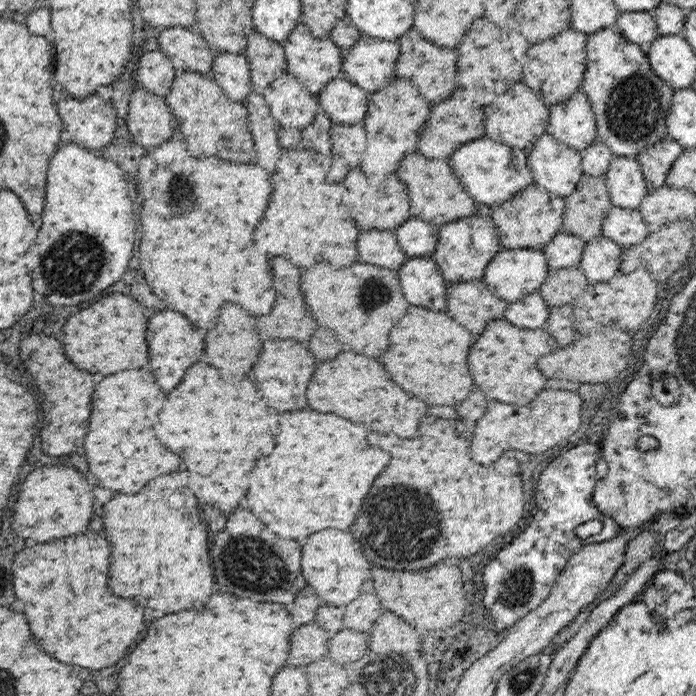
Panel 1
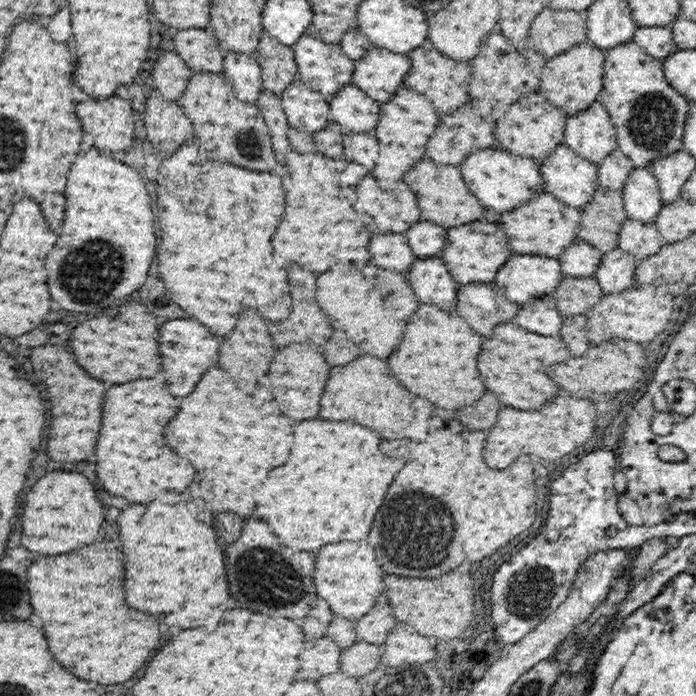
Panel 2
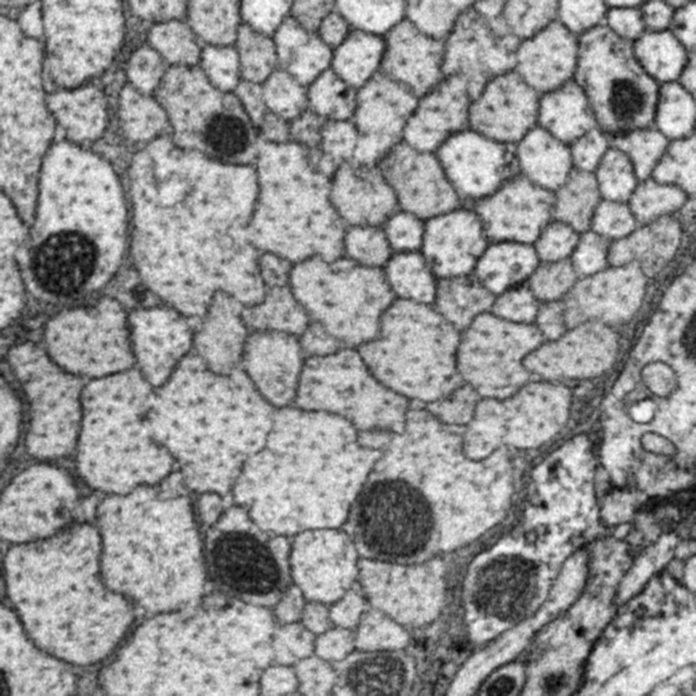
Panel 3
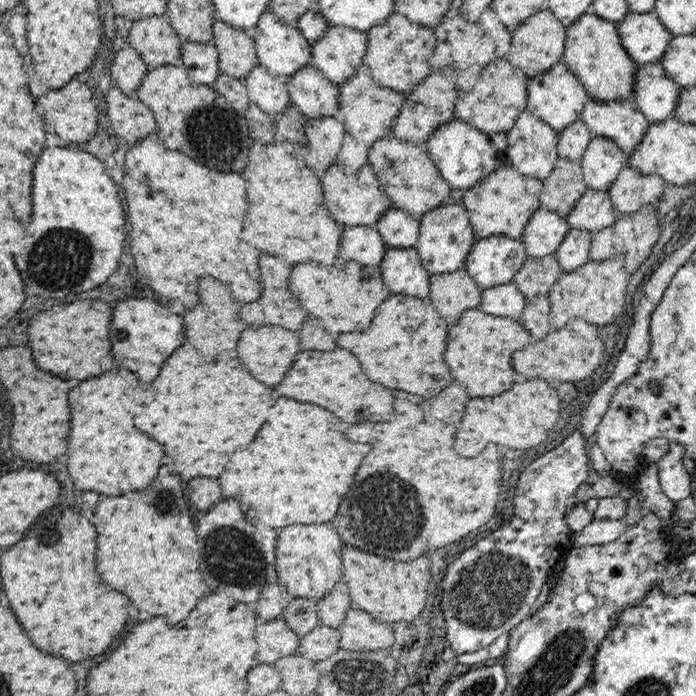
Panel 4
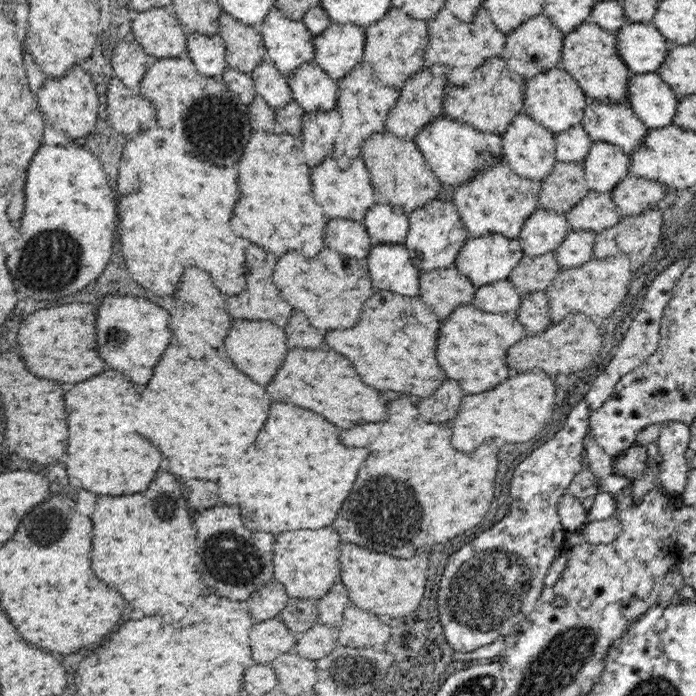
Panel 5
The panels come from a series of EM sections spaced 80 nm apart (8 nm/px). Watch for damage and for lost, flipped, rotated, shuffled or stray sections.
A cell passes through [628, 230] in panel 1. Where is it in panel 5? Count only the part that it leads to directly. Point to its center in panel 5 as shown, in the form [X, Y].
[597, 211]

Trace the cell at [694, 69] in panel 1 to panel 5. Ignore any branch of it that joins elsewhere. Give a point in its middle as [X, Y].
[643, 47]

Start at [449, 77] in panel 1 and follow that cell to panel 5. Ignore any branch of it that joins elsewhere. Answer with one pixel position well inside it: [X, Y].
[395, 46]

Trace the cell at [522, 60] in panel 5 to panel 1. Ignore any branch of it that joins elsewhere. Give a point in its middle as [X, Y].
[559, 64]

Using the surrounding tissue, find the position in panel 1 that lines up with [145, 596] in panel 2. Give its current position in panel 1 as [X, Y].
[125, 580]

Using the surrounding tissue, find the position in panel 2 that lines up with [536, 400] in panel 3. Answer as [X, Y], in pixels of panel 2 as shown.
[555, 410]

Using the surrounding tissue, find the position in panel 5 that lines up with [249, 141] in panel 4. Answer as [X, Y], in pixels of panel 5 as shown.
[253, 137]

